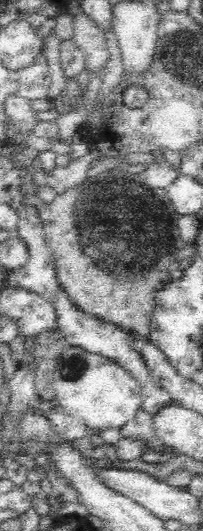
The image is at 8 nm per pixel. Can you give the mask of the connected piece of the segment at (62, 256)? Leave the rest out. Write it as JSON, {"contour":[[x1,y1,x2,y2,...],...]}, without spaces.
{"contour":[[128,169,120,172,109,170,108,173,79,180,77,186,58,194,48,207,48,215,43,217,41,225,54,256,54,279,67,295,68,302,95,320,123,329,135,340,150,342,155,298,174,281,169,266,175,261,175,242,180,238,177,228,180,214,169,200,166,189,149,188,143,184,141,176,133,180]]}

